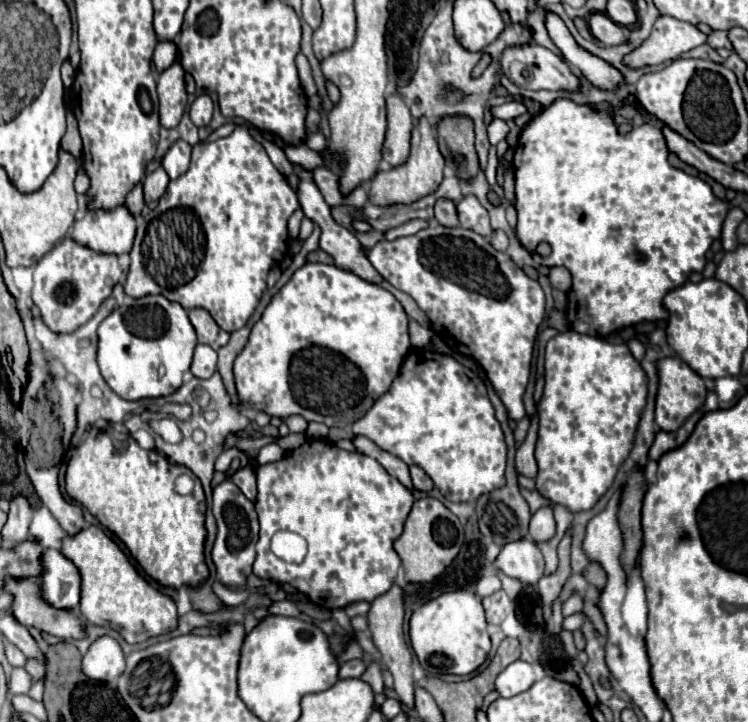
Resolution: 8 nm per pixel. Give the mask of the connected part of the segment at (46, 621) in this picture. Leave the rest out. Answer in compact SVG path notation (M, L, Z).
M22 578L20 584L14 584L14 580L6 580L4 592L12 594L14 600L10 612L22 626L38 628L64 640L84 638L82 622L74 616L74 612L48 608L48 604L40 600L40 584L36 584L36 580Z

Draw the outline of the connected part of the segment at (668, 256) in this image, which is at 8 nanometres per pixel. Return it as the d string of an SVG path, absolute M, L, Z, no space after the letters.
M556 98L550 106L546 106L540 114L536 114L522 130L516 150L514 150L514 176L516 176L516 212L518 212L518 238L526 246L528 252L534 252L540 242L548 242L552 252L548 256L532 254L538 264L544 266L564 266L572 274L572 288L568 292L568 310L566 318L574 332L606 338L620 328L638 324L638 322L652 322L652 320L664 320L668 318L668 312L662 304L664 296L672 290L682 286L692 272L704 270L704 254L708 252L710 244L720 238L722 222L729 211L729 204L724 200L718 200L702 178L690 176L678 168L672 168L668 164L668 150L664 150L664 136L658 128L644 122L636 128L632 128L628 134L620 134L614 118L604 112L596 110L590 104L576 104L568 98Z

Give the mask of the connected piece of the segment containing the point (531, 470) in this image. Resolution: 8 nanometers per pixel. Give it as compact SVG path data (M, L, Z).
M538 414L531 419L530 430L528 430L528 436L524 440L524 444L516 450L516 470L518 474L524 474L524 476L530 476L534 478L536 476L536 458L534 458L534 442L538 438Z

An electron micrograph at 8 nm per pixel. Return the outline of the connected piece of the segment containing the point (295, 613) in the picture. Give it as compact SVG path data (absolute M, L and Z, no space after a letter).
M284 599L282 601L274 602L268 608L268 614L298 617L300 615L300 611L297 608L296 603Z

